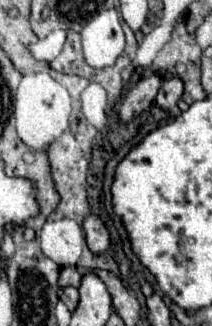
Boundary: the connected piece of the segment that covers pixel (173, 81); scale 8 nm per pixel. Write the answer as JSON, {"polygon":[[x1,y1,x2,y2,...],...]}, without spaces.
{"polygon":[[165,78,163,84,161,84,161,90,159,90,157,98,155,98,155,104,161,110,167,110,169,112,169,110,177,108,177,102,179,102,181,94,183,94,181,80,177,80,177,78]]}

